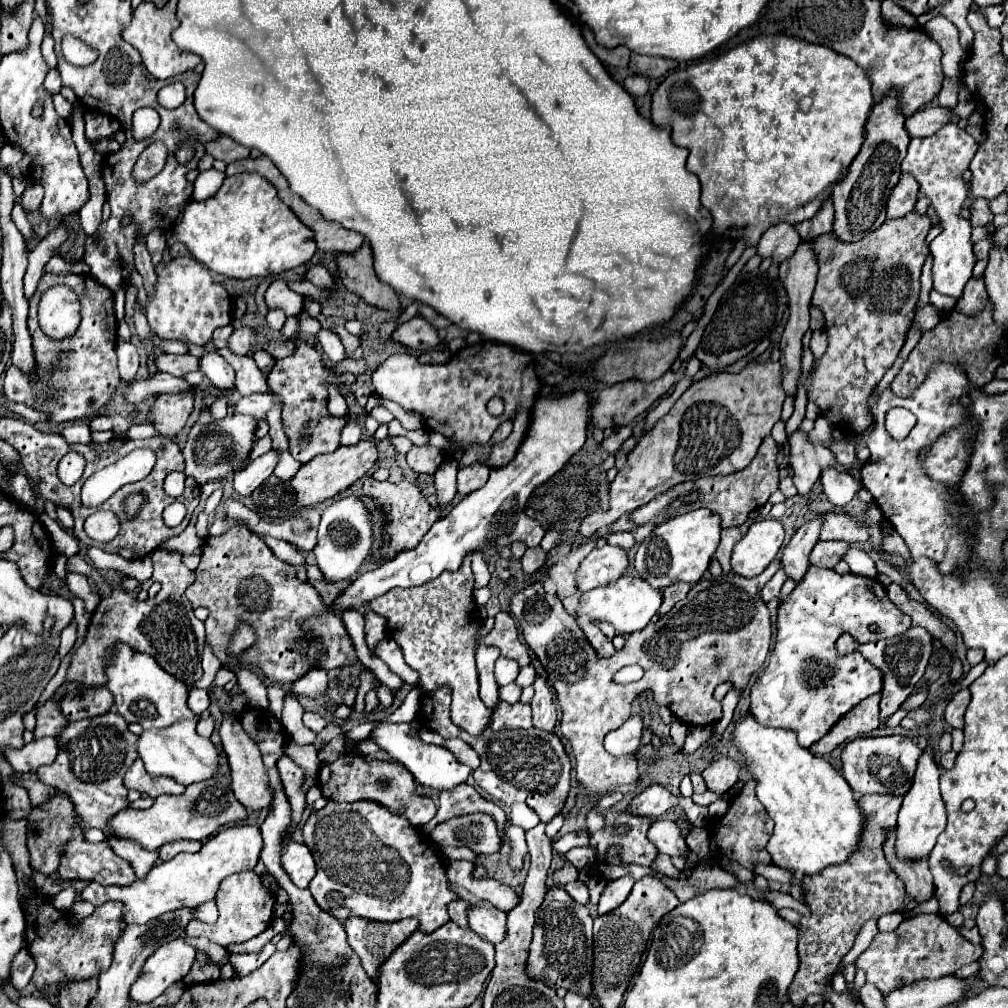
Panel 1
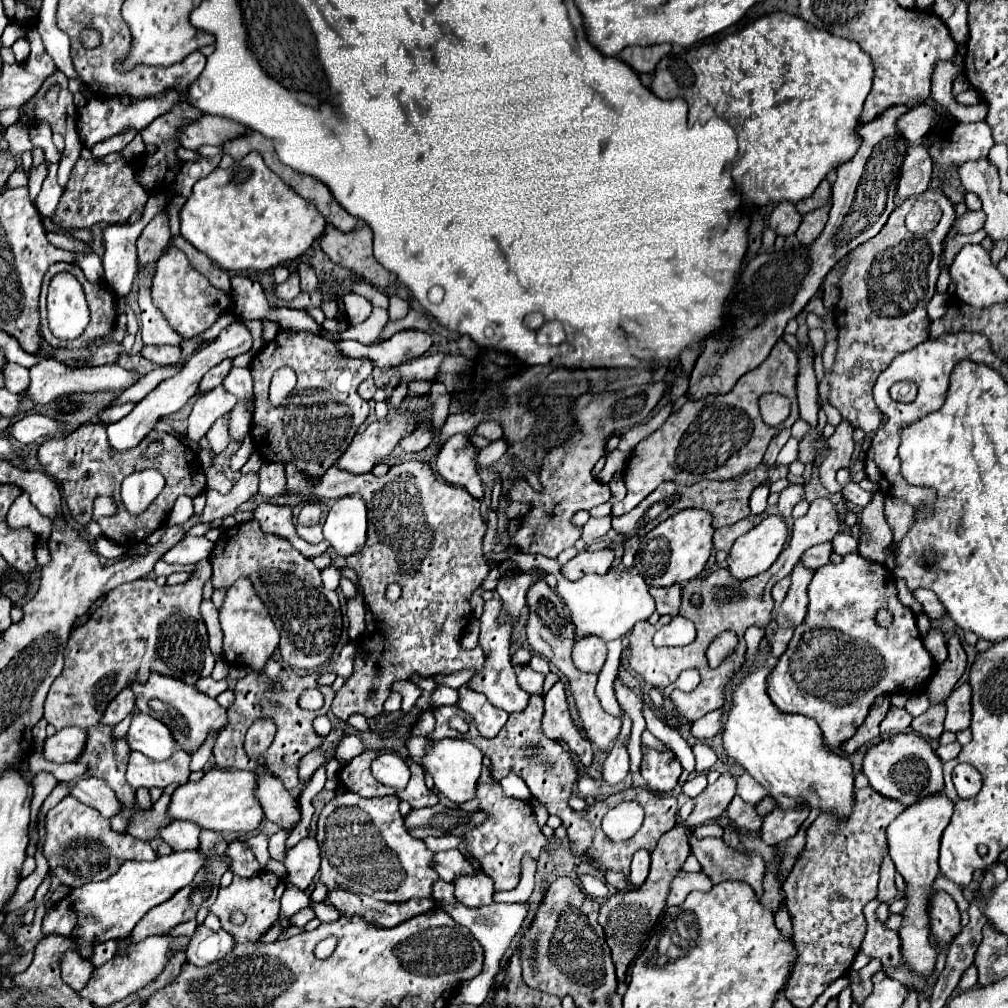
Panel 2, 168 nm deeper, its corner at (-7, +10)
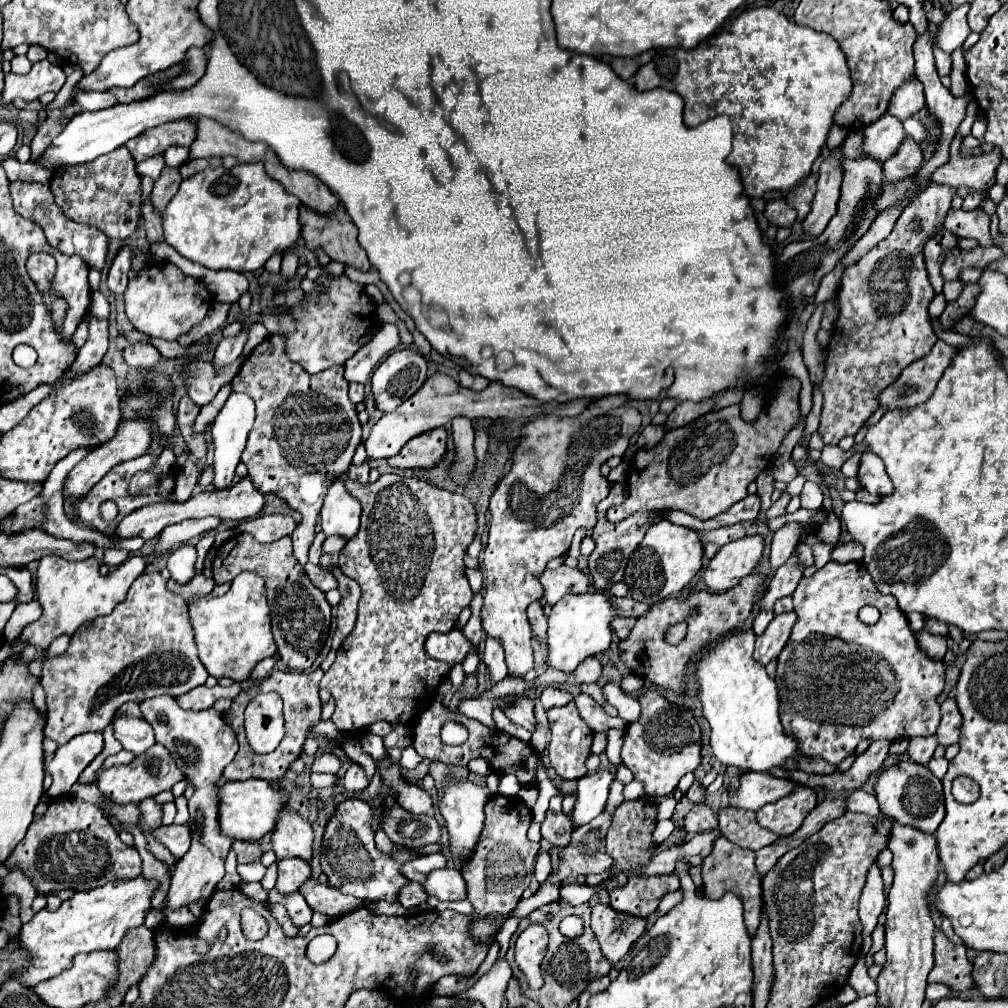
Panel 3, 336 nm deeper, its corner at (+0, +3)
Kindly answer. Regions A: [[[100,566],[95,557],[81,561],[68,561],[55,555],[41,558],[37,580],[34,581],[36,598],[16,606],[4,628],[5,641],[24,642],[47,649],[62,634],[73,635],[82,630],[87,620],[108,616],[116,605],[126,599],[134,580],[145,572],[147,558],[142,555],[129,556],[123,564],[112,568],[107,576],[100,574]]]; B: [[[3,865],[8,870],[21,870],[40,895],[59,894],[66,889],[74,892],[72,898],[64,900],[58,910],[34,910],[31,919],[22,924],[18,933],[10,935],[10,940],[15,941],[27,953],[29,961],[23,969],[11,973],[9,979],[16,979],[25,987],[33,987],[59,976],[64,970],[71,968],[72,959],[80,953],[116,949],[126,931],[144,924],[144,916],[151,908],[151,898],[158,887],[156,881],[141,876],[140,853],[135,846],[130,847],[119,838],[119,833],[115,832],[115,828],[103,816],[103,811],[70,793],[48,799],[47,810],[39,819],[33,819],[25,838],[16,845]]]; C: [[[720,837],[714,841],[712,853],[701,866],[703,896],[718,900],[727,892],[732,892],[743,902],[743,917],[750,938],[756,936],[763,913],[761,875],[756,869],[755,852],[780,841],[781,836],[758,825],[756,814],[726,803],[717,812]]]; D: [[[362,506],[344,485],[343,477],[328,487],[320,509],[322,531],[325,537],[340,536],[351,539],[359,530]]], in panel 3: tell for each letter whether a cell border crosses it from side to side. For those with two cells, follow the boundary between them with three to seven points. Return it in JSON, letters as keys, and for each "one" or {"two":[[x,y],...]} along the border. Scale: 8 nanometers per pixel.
{"A":{"two":[[35,598],[39,601],[42,613],[21,632],[15,641]]},"B":{"two":[[140,875],[130,879],[117,879],[90,890],[76,890],[74,892]]},"C":{"two":[[721,835],[727,837],[733,843],[751,849],[754,852]]},"D":"one"}

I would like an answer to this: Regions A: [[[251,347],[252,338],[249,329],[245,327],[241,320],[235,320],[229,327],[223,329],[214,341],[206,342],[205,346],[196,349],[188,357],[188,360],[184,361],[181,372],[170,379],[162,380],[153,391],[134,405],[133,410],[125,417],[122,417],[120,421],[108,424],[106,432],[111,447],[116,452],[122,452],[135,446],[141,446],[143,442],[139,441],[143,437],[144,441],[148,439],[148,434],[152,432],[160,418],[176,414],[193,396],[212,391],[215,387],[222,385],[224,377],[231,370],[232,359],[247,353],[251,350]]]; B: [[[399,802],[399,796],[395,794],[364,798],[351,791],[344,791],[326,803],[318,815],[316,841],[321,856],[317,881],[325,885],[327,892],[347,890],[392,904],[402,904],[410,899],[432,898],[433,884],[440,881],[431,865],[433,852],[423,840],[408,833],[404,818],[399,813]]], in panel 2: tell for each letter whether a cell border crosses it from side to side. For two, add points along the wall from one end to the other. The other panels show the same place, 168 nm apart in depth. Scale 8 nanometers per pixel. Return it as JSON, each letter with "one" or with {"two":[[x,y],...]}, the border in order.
{"A":{"two":[[231,359],[228,357],[221,360],[198,381],[197,394]]},"B":"one"}

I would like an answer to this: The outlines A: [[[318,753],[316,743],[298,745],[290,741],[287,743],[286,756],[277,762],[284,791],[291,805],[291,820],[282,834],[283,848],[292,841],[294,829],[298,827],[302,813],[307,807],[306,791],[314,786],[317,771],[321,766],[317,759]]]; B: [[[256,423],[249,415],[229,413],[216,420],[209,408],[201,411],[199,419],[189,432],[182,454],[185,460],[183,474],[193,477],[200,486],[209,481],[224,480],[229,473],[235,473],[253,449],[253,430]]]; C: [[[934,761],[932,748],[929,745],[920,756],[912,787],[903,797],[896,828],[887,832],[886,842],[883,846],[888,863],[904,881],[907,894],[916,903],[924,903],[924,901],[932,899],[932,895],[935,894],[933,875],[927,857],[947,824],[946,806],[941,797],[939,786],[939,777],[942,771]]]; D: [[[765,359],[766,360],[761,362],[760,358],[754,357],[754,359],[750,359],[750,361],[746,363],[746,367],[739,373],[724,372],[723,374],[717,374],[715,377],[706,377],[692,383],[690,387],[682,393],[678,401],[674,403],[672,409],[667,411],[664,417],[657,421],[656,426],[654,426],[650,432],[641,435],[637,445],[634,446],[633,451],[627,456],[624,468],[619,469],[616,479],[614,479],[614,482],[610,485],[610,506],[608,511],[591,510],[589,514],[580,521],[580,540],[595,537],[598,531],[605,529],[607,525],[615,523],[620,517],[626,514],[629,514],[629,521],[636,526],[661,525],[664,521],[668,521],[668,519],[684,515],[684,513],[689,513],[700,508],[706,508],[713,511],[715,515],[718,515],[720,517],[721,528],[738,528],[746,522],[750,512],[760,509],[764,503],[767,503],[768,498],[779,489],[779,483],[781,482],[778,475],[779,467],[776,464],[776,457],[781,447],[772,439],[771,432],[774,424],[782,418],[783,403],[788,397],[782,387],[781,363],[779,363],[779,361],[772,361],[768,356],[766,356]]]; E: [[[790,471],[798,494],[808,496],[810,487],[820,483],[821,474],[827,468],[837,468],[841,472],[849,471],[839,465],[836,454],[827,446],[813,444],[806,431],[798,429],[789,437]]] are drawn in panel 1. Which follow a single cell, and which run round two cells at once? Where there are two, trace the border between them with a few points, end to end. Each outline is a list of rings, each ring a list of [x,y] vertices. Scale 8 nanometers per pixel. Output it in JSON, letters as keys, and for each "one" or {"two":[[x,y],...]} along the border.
{"A":{"two":[[286,756],[298,763],[304,770],[305,781],[303,787],[306,790]]},"B":"one","C":{"two":[[894,829],[893,846],[898,857],[907,861],[926,859]]},"D":{"two":[[770,436],[759,444],[755,457],[741,470],[685,480],[628,513]]},"E":"one"}

